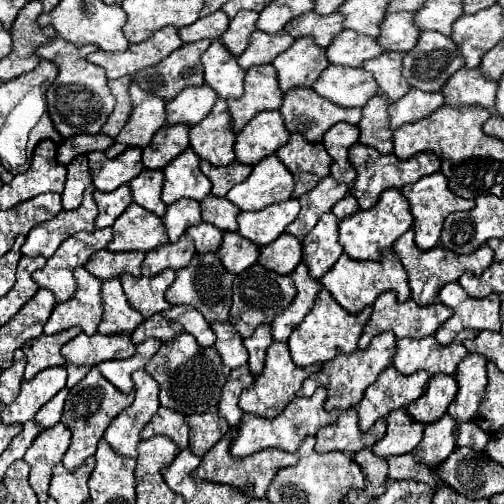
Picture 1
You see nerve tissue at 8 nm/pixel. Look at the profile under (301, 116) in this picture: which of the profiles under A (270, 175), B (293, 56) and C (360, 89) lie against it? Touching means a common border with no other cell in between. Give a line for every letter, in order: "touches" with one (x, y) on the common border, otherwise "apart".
A: apart
B: touches (297, 86)
C: touches (333, 101)

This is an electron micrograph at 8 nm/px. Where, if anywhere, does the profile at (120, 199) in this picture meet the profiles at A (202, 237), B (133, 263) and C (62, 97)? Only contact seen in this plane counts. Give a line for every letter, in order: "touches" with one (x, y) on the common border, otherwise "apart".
A: apart
B: apart
C: apart

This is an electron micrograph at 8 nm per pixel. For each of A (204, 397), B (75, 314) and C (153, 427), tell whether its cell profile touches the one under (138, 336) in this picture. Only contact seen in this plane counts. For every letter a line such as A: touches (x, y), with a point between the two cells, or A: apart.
A: touches (173, 338)
B: apart
C: apart

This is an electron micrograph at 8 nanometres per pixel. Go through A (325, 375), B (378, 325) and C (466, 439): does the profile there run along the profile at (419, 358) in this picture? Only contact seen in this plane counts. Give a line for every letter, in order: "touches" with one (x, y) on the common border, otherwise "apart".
A: touches (395, 352)
B: touches (415, 338)
C: apart

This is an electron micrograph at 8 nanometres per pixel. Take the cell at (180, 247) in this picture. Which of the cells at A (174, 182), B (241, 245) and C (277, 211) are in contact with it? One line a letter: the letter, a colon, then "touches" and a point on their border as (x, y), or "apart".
A: apart
B: apart
C: apart

